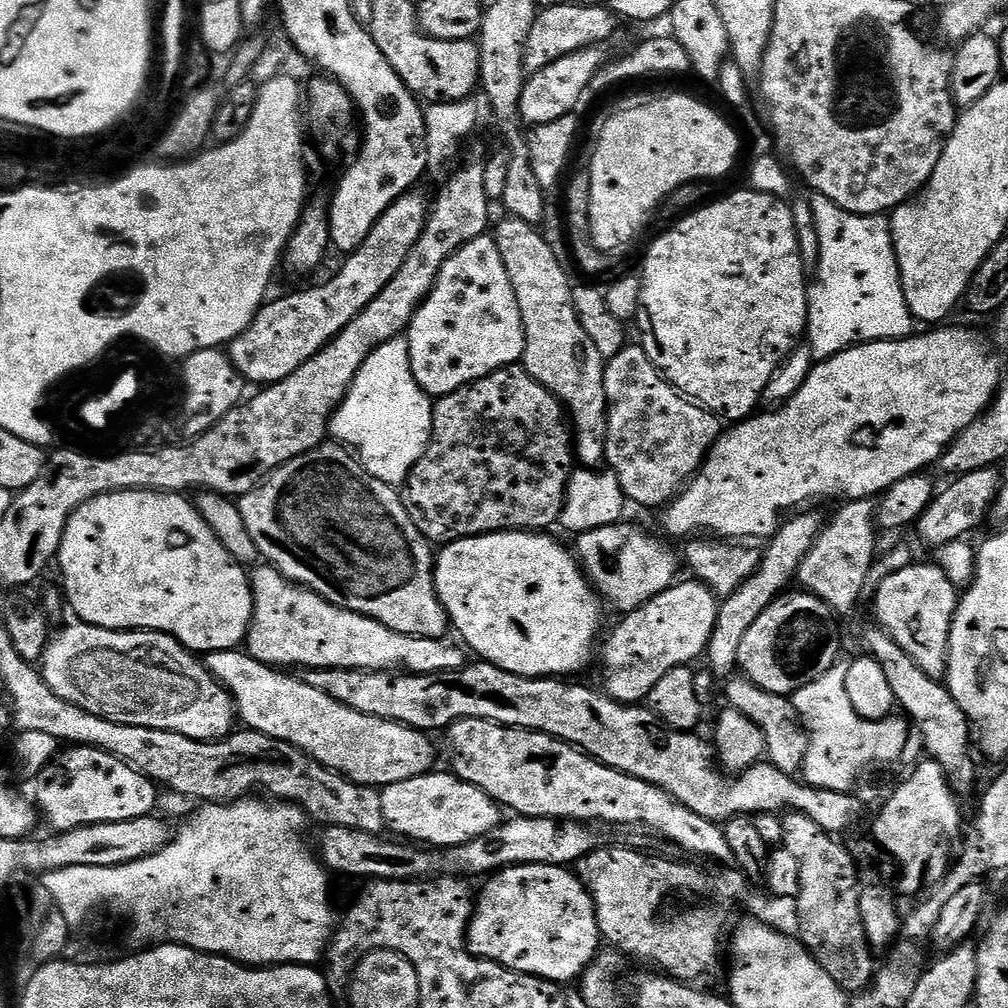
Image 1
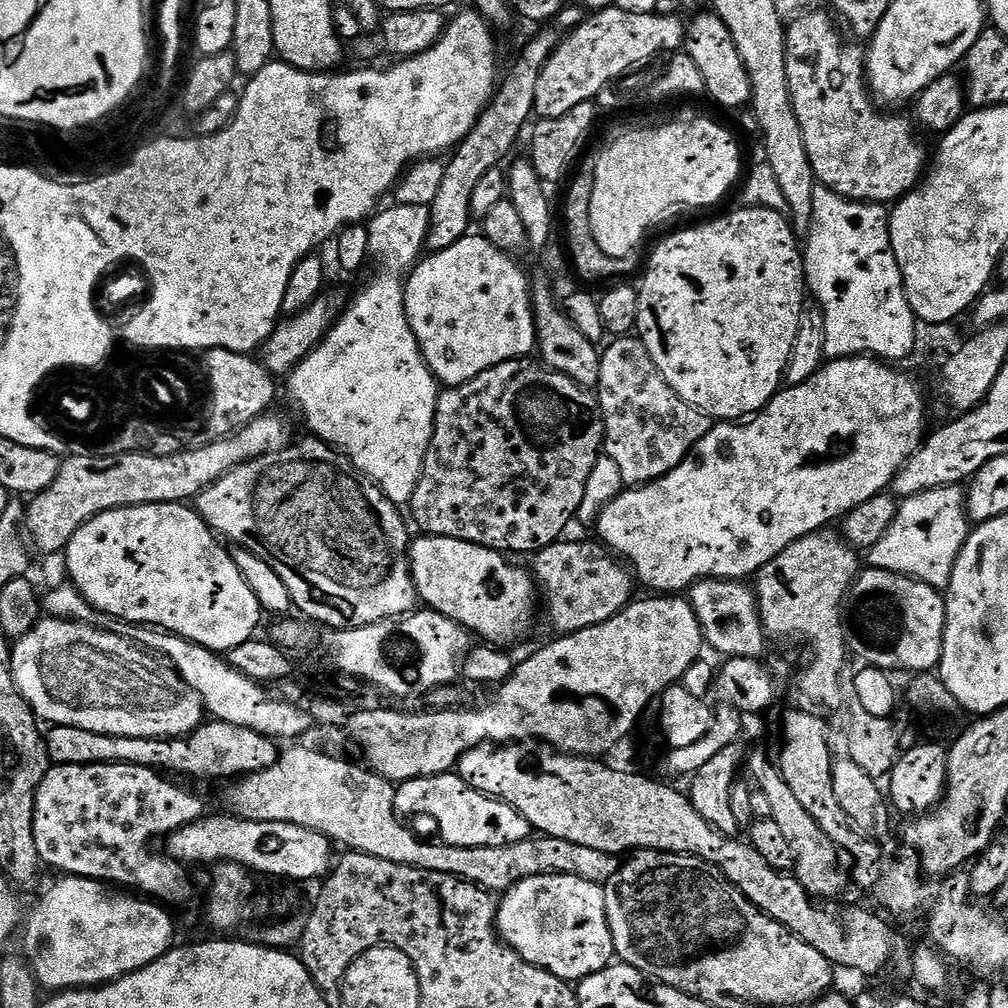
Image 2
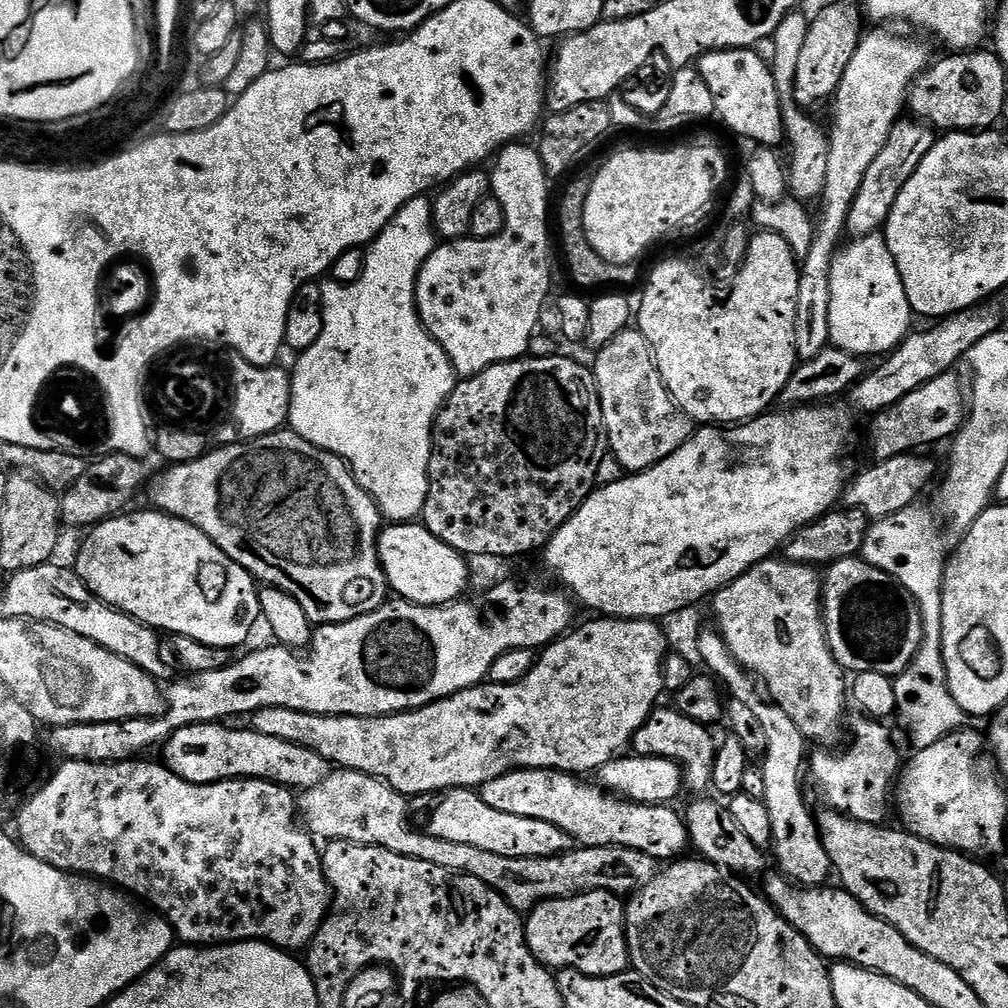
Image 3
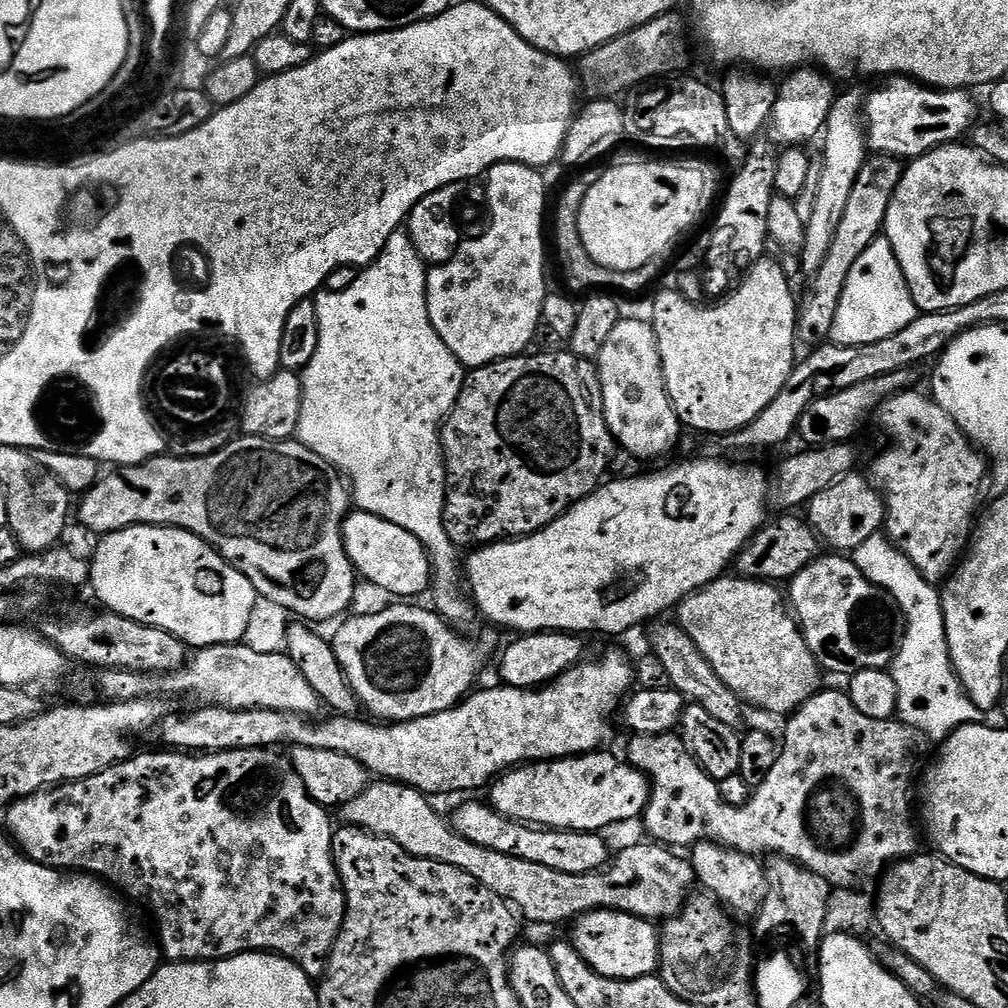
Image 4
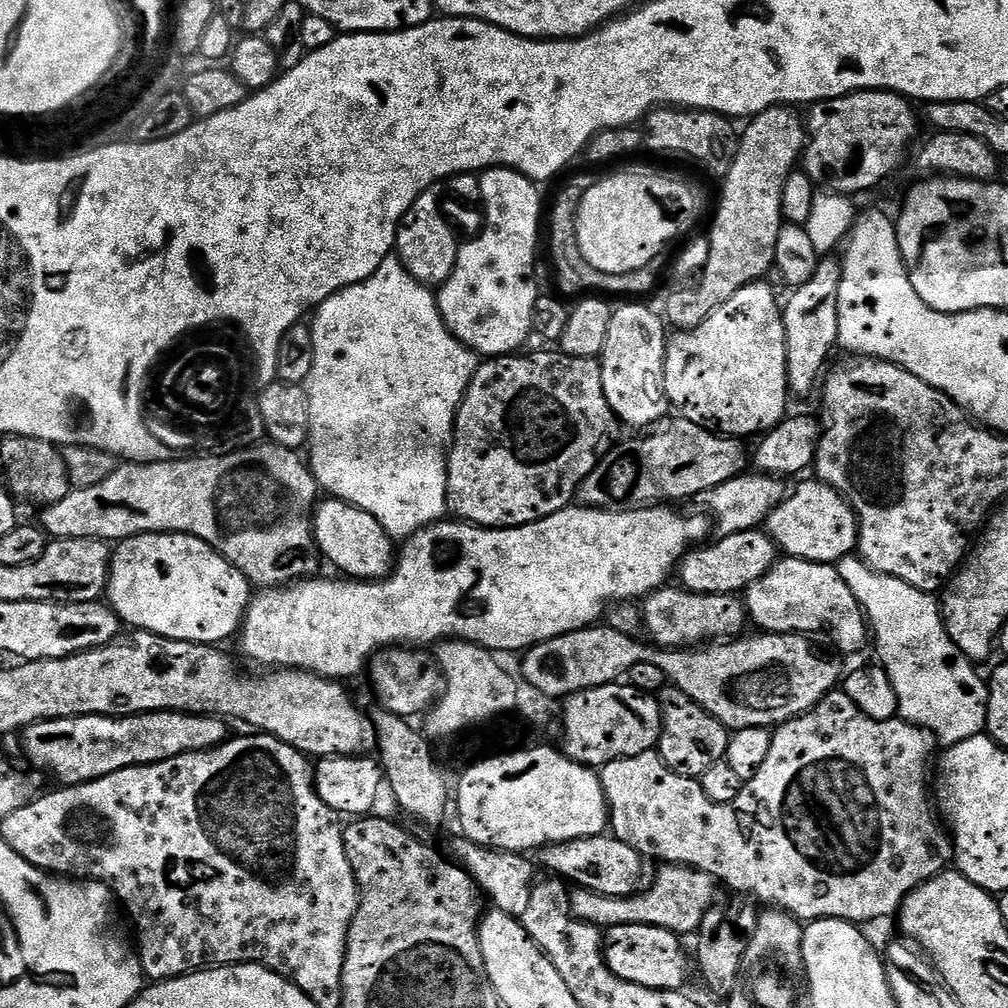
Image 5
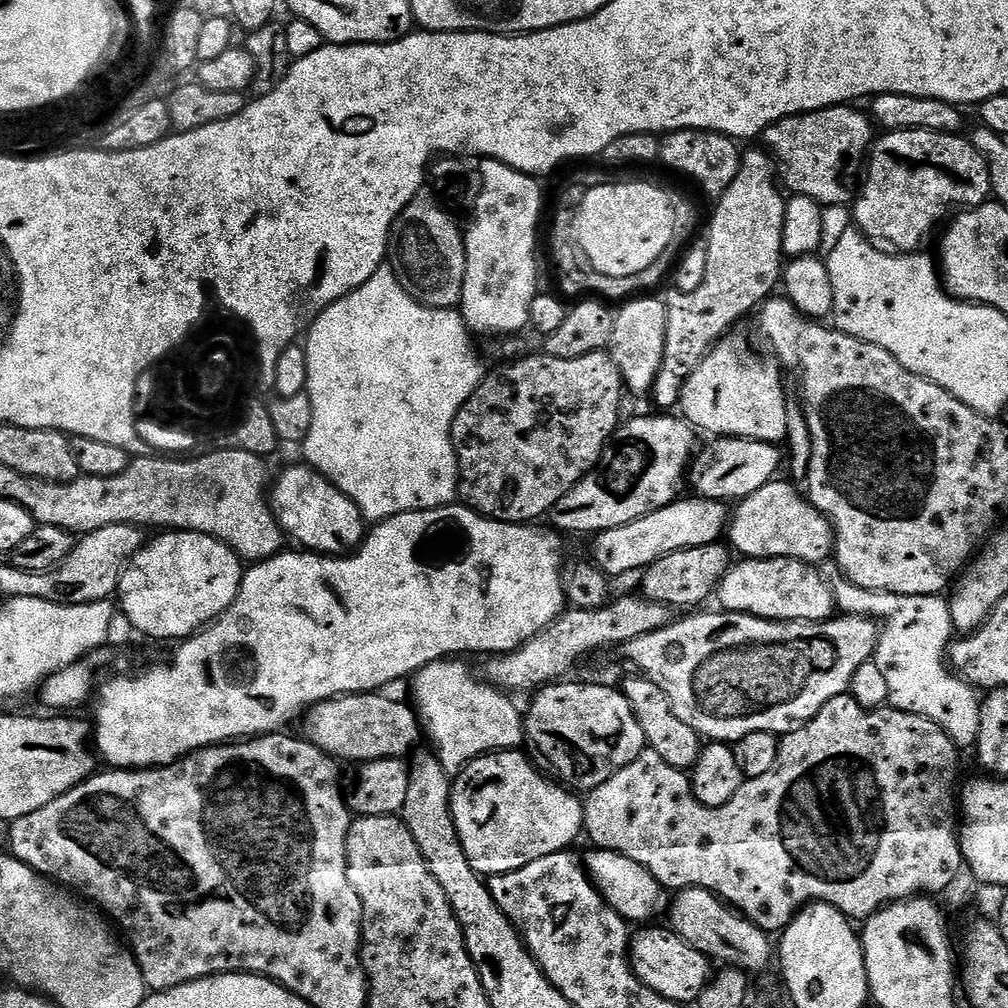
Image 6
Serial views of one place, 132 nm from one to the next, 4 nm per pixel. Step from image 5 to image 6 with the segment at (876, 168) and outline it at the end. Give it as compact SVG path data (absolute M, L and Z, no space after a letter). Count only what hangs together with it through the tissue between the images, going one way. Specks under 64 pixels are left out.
M837 106L823 108L817 112L803 112L800 116L787 116L762 133L763 147L772 157L778 180L792 196L805 196L821 206L830 204L851 205L854 200L854 189L862 172L862 165L869 155L874 143L874 125L867 115L859 112L856 106Z

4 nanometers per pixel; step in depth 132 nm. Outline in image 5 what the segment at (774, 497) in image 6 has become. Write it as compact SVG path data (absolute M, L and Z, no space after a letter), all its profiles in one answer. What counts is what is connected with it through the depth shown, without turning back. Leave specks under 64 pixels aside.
M811 478L805 484L800 484L796 489L789 491L782 503L768 516L766 531L772 537L777 549L785 557L794 560L809 560L815 564L837 565L842 558L853 555L860 542L860 521L851 504L819 478Z

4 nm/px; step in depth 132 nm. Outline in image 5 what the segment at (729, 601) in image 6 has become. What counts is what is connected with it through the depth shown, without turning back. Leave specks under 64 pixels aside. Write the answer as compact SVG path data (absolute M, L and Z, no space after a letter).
M791 558L777 559L769 572L762 574L758 582L754 582L746 589L743 601L751 623L756 623L760 627L757 629L765 633L829 632L836 643L837 653L860 652L867 644L869 647L870 625L864 610L854 598L854 594L850 594L850 586L842 582L842 574L838 574L833 565Z

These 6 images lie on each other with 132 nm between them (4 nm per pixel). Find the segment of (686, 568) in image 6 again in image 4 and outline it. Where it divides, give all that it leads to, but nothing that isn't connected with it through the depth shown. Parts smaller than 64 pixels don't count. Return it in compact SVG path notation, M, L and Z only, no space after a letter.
M796 514L777 516L780 516L777 520L769 519L765 522L737 554L734 561L734 572L737 577L765 582L791 582L798 573L806 570L810 562L814 562L821 555L822 541L807 519L800 517L799 520L796 517L799 515Z

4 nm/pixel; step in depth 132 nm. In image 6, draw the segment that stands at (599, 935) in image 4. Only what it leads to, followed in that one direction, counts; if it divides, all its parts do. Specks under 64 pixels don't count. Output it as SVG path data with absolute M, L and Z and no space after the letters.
M644 926L633 931L628 945L628 955L632 965L632 973L650 990L654 990L662 998L672 1000L678 1006L699 1001L702 990L707 987L714 968L707 956L694 950L671 927L652 928Z

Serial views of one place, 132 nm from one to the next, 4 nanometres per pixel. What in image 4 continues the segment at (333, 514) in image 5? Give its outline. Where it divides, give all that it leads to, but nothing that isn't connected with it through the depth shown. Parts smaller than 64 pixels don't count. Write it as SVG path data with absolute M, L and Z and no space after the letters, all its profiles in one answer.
M349 511L344 517L344 549L357 573L364 576L376 588L396 596L392 598L416 598L419 592L427 593L434 569L428 559L426 550L410 530L386 522L369 512Z

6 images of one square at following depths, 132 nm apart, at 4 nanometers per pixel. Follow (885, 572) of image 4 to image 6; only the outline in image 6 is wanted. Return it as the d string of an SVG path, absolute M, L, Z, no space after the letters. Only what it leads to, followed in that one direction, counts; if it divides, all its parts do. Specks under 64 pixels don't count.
M835 559L819 565L820 577L832 591L837 609L849 616L866 616L880 623L874 662L886 677L888 704L900 712L913 712L933 720L956 743L957 749L971 749L980 733L982 696L977 689L952 671L946 657L954 640L950 606L943 595L903 596L862 590L840 572Z

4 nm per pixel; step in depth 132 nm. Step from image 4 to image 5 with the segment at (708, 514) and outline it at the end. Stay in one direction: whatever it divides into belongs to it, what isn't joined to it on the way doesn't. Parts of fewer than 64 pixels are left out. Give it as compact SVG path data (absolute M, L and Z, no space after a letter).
M654 504L651 506L609 506L607 508L589 508L587 506L569 506L558 510L554 514L550 514L546 518L542 518L538 522L533 524L527 524L526 526L518 526L517 528L479 528L476 524L465 524L455 518L445 518L442 520L437 520L434 524L427 524L424 528L418 529L418 531L412 533L407 540L403 541L401 550L399 549L398 555L394 560L394 567L390 575L383 580L358 580L355 578L336 578L340 580L316 580L317 578L305 578L303 580L297 580L287 586L281 586L278 588L269 588L267 590L260 590L260 592L251 597L250 603L248 605L248 611L244 613L244 623L238 633L238 641L240 640L240 648L253 660L256 664L272 664L268 666L275 666L280 670L303 670L305 672L311 672L318 676L323 676L325 678L344 678L340 676L356 676L360 671L365 671L366 665L369 663L371 657L375 656L377 652L382 648L391 648L393 646L428 646L424 644L429 644L429 646L435 645L437 642L444 640L445 638L449 640L465 640L466 643L474 643L479 647L486 648L489 652L494 652L496 650L510 650L523 653L529 648L533 648L535 644L541 644L547 640L553 640L559 636L564 636L567 632L577 632L583 628L593 627L597 623L596 620L607 613L609 607L621 600L630 600L633 602L639 601L645 596L649 596L651 592L655 592L656 589L665 587L669 583L668 575L675 573L677 571L678 565L681 560L684 559L684 553L689 551L690 546L695 545L697 542L703 541L704 535L707 532L710 532L710 520L707 515L704 516L692 516L687 520L680 512L675 512L675 507L665 506L664 504Z

